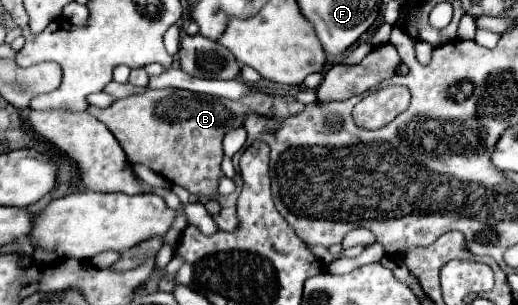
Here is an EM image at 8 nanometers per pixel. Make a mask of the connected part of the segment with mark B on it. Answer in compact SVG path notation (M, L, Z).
M146 89L142 95L118 99L106 109L90 105L88 113L112 131L130 163L142 163L170 183L192 193L198 191L202 197L210 197L216 195L218 179L222 175L222 137L226 131L242 125L244 113L254 111L260 115L276 113L276 117L290 117L302 109L304 103L294 97L266 95L258 91L248 93L248 97L240 97L240 101L228 101L182 89Z

